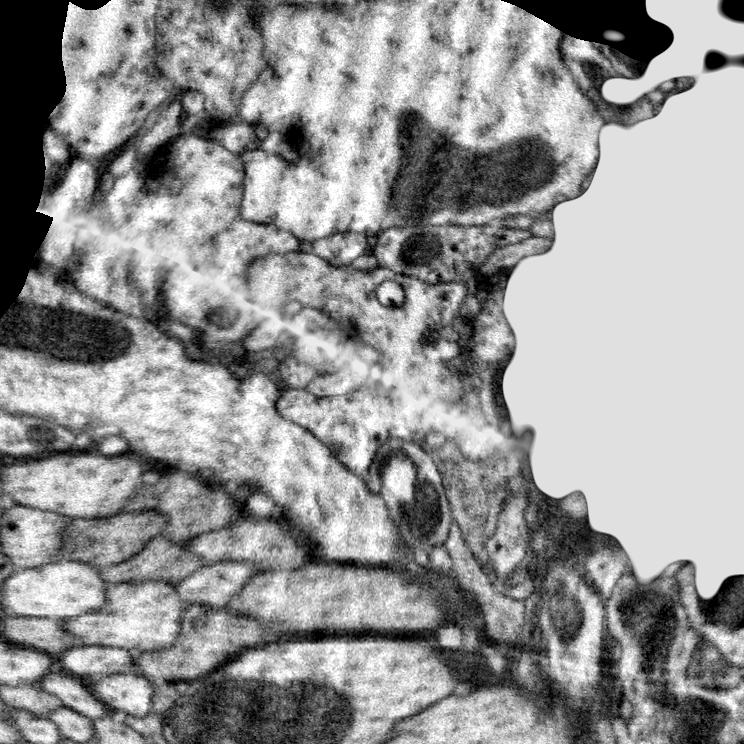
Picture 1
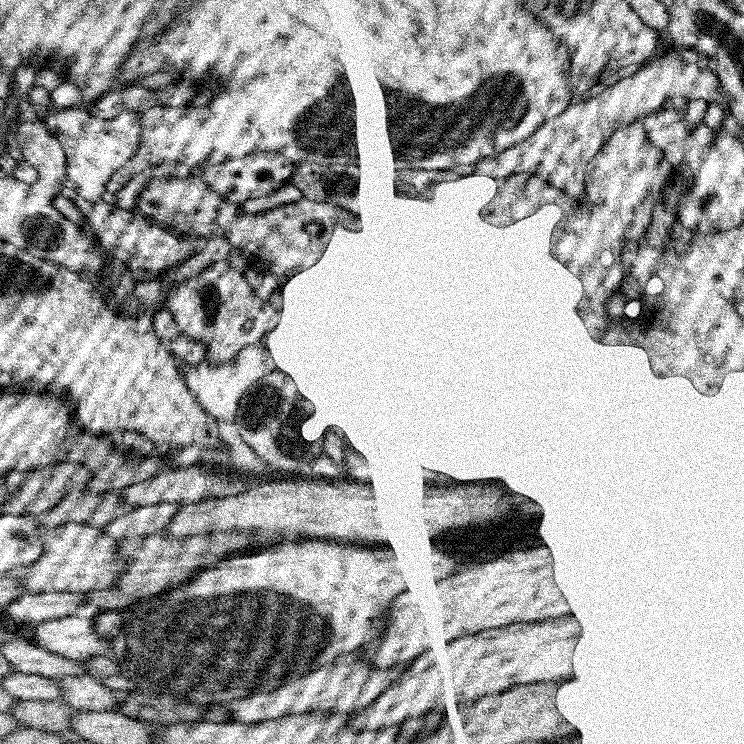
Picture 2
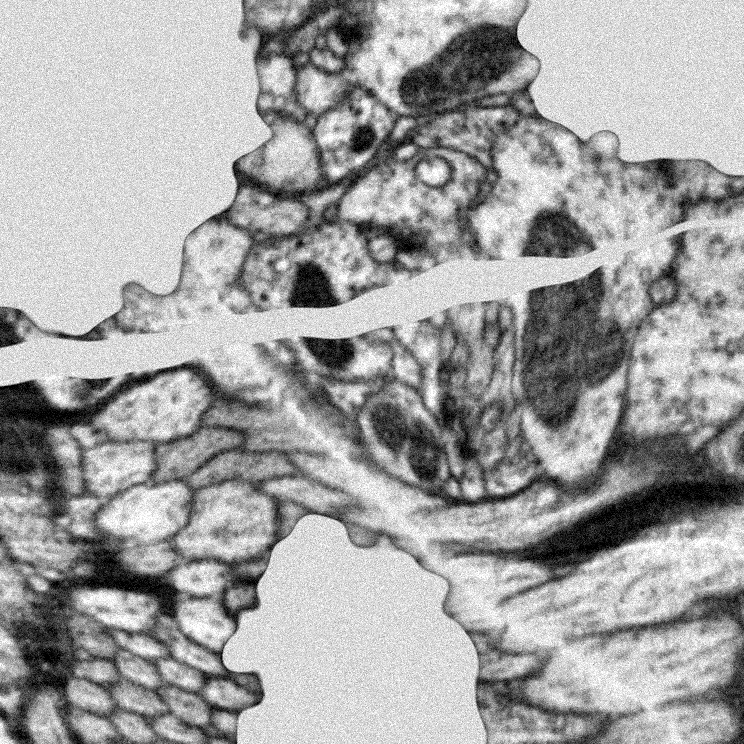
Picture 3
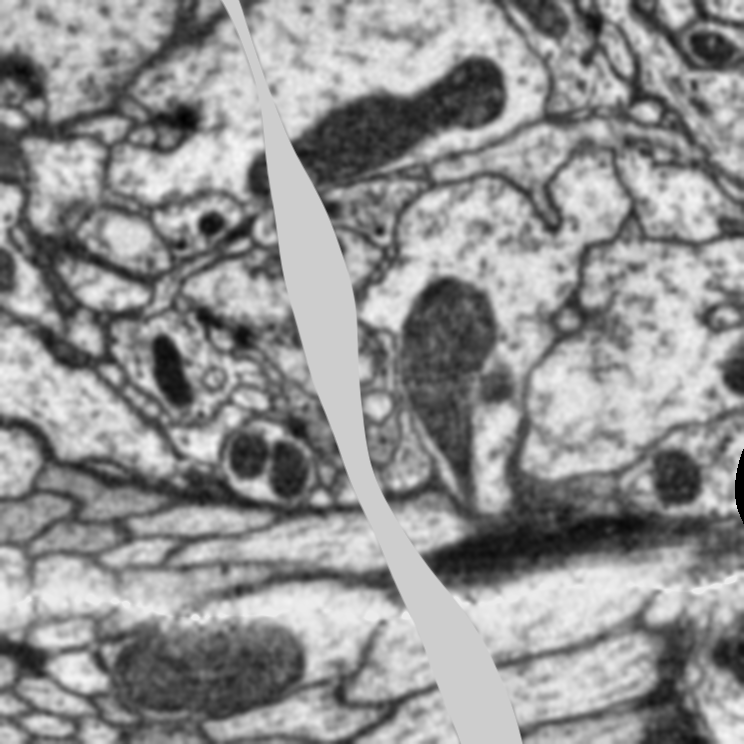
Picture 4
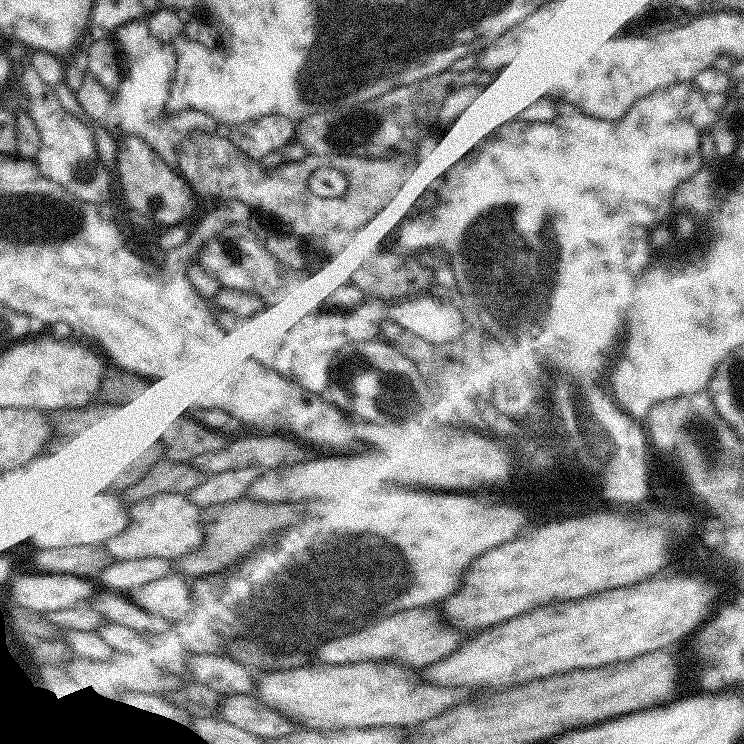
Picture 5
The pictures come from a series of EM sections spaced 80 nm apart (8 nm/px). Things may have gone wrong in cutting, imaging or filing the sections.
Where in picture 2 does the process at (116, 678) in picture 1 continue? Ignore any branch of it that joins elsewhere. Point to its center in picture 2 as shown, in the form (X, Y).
(74, 637)

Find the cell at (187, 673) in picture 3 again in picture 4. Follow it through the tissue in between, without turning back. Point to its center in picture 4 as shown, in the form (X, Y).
(43, 724)

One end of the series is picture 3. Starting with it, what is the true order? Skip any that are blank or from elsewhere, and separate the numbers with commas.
3, 4, 2, 5, 1

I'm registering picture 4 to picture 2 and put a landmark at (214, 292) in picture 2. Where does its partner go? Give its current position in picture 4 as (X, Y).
(167, 344)

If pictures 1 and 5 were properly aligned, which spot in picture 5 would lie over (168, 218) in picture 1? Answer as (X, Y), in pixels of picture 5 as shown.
(125, 103)

